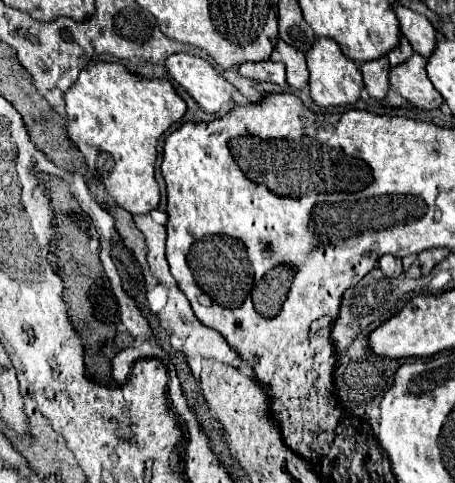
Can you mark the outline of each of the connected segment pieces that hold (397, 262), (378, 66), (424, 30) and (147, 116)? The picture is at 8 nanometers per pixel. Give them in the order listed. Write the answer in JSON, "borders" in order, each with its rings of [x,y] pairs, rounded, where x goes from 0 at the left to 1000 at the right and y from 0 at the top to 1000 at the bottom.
{"borders":[[[[842,528],[833,536],[833,553],[837,553],[842,565],[851,565],[851,573],[877,573],[886,565],[881,536],[877,532],[864,532],[864,528]]],[[[833,118],[824,126],[793,130],[789,143],[793,143],[798,172],[802,172],[811,201],[842,205],[851,197],[851,184],[855,184],[855,147],[859,147],[851,118]]],[[[886,10],[868,14],[868,31],[877,39],[877,56],[886,77],[903,89],[903,97],[930,114],[943,118],[956,101],[956,60],[943,48],[943,39],[925,27],[912,27]]],[[[204,130],[187,139],[156,184],[143,193],[143,230],[147,230],[147,275],[152,288],[187,321],[196,354],[231,383],[235,400],[253,412],[262,429],[288,445],[314,445],[345,429],[349,387],[341,375],[341,329],[345,329],[345,288],[398,242],[407,238],[407,209],[385,193],[367,164],[310,164],[288,151],[266,130]]]]}

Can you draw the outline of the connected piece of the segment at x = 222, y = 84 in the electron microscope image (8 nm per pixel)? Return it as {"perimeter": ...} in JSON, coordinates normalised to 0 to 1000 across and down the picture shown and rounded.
{"perimeter":[[[385,110],[363,122],[371,159],[398,176],[433,217],[455,234],[490,234],[512,217],[508,193],[516,188],[477,147],[442,118]]]}

